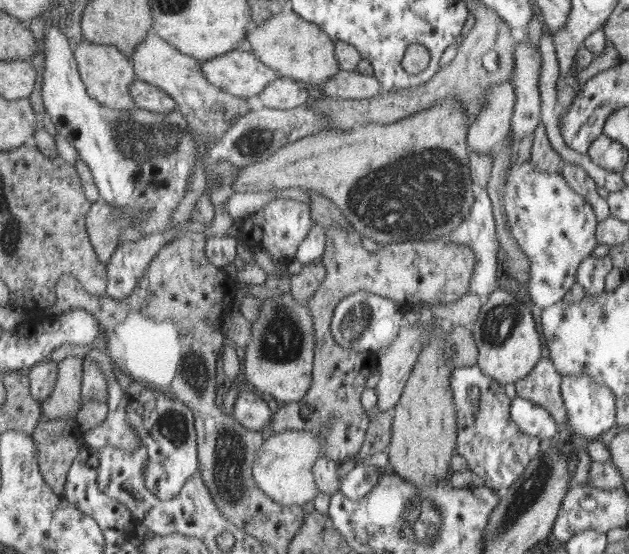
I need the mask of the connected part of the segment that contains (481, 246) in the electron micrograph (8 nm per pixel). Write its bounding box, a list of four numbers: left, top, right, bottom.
[450,188,503,301]

